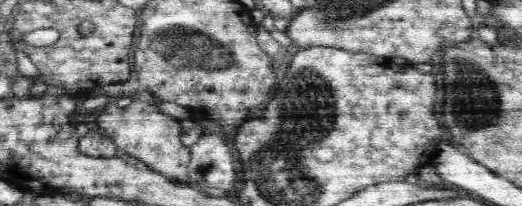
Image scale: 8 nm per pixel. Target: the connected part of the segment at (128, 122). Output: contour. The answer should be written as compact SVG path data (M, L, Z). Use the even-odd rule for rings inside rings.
M133 102L124 108L118 105L107 104L99 114L94 127L105 130L105 134L112 138L117 148L125 150L131 157L145 162L145 166L155 168L164 178L179 178L189 183L189 164L193 154L185 146L181 146L181 128L177 119L163 116L157 112L153 104Z

